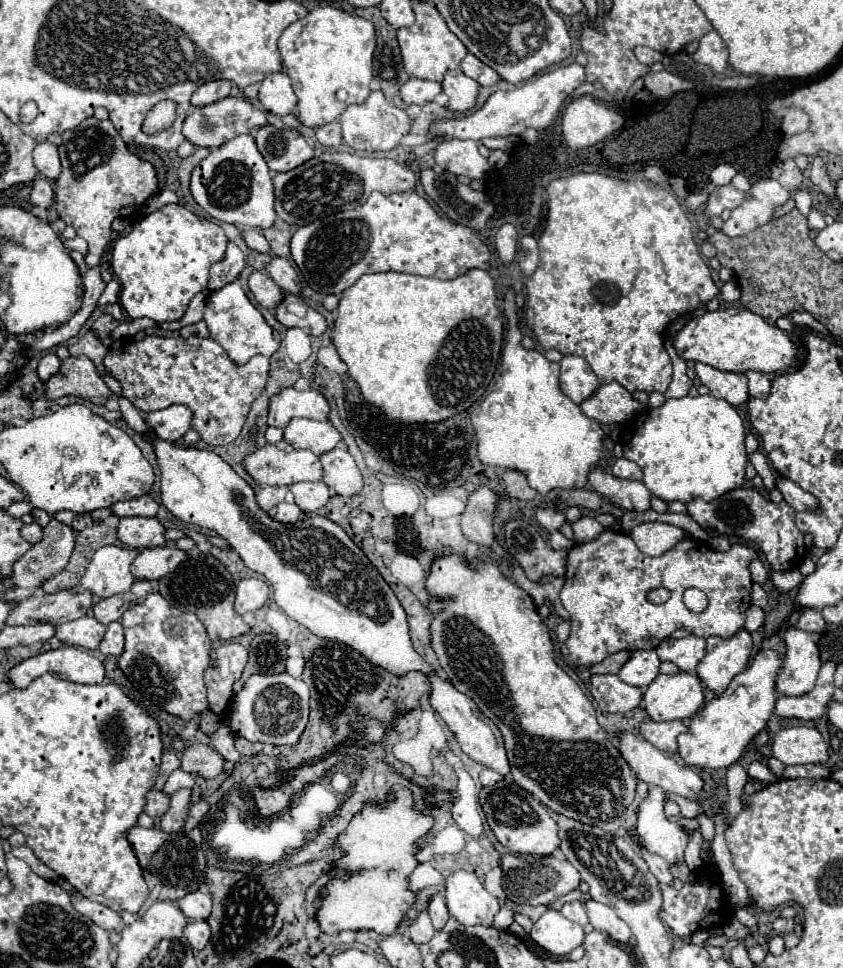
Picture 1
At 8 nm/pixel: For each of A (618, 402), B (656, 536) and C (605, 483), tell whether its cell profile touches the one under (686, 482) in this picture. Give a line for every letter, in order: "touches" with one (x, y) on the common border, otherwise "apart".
A: touches (634, 415)
B: apart
C: touches (647, 488)

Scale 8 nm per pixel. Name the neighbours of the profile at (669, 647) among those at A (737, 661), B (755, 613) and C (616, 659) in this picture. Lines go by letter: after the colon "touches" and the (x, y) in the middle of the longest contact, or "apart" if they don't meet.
A: touches (702, 657)
B: apart
C: apart

